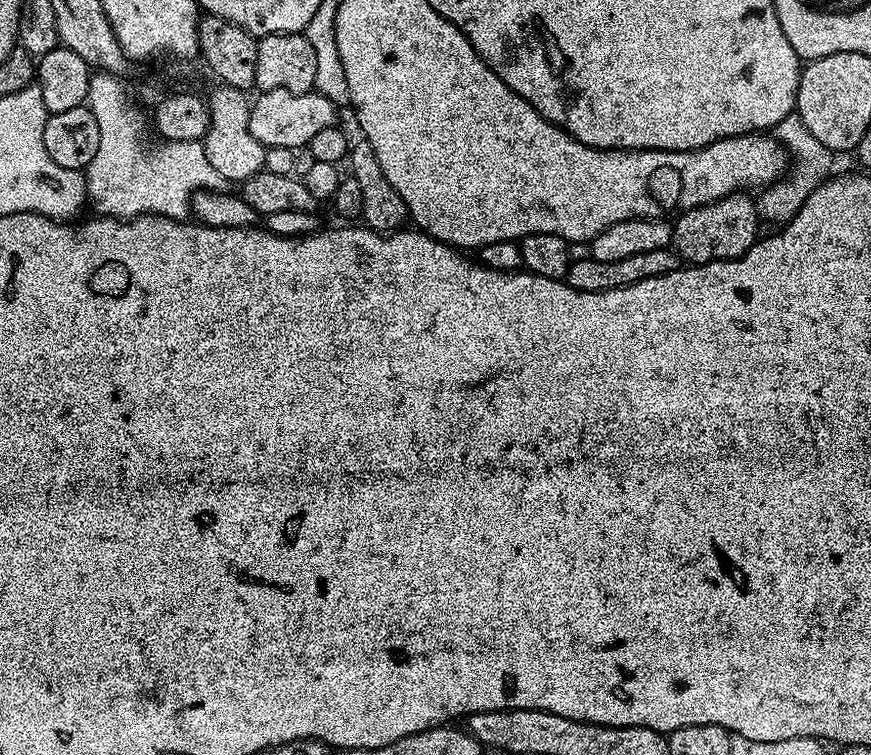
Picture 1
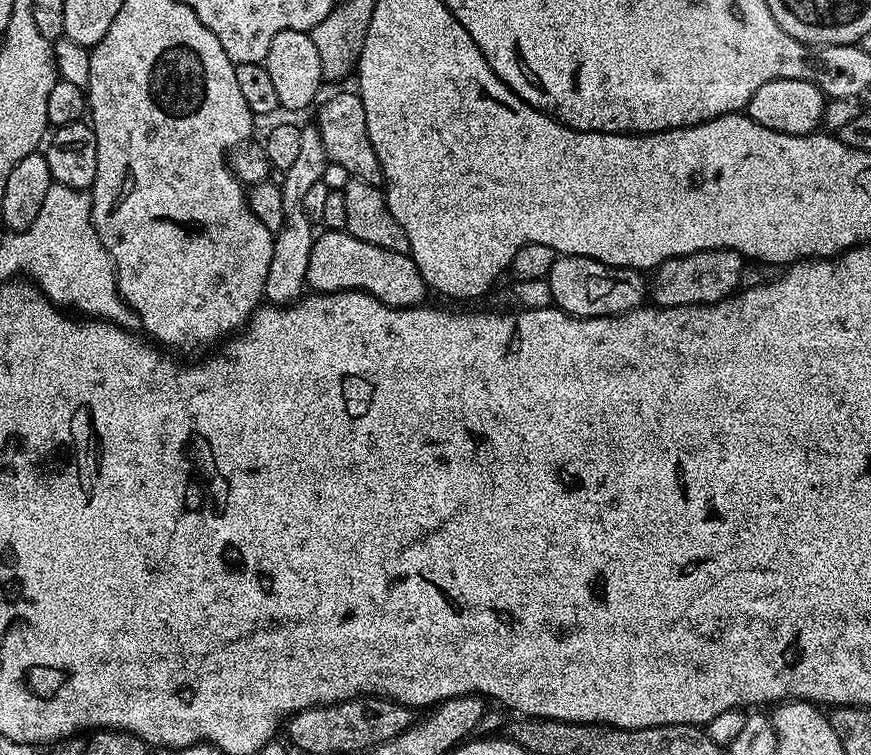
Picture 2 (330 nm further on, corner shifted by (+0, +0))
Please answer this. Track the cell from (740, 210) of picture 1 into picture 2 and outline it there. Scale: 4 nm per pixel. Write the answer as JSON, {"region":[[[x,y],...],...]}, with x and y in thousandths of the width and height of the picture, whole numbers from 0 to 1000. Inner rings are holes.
{"region":[[[842,328],[806,331],[801,336],[769,342],[752,356],[753,376],[751,371],[751,380],[746,387],[747,401],[760,408],[820,405],[825,397],[837,396],[851,380],[854,350],[856,351],[855,340]]]}

